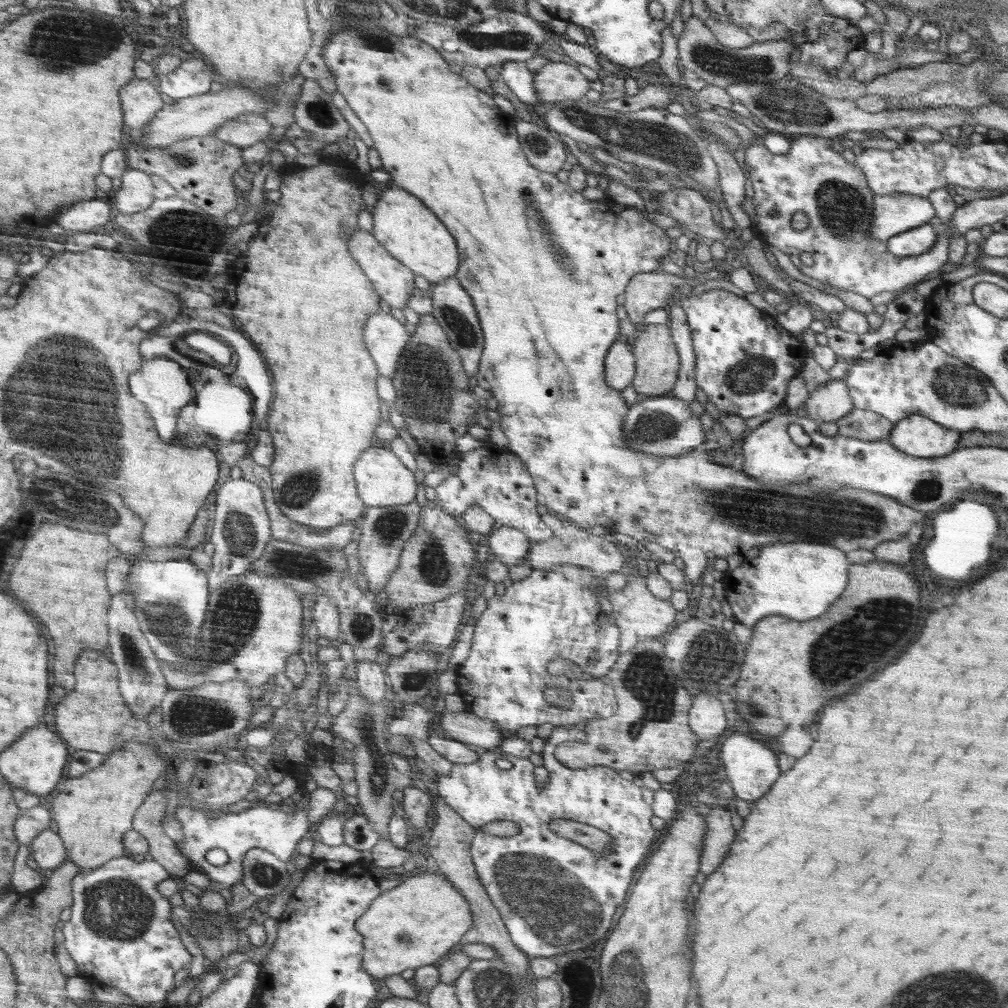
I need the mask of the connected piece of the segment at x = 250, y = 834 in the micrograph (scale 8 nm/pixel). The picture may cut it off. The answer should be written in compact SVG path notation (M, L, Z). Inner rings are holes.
M171 802L170 810L171 809L173 809L173 811L170 811L170 813L181 822L181 827L182 827L182 830L184 833L184 838L182 838L182 842L176 843L176 849L178 849L189 860L190 870L194 870L193 864L196 864L196 866L198 866L198 868L202 868L202 870L204 870L205 875L209 879L215 880L216 882L219 882L222 885L228 884L230 886L234 886L235 884L238 884L239 882L241 882L241 880L242 880L242 856L244 856L244 854L246 854L246 850L250 850L252 848L262 848L264 850L267 850L268 852L271 852L272 854L274 854L274 856L277 856L282 862L287 863L289 865L289 867L291 867L290 860L292 860L292 856L294 856L294 850L296 850L296 846L298 846L298 842L300 842L300 840L302 840L302 836L304 836L304 834L306 834L306 832L310 832L308 830L308 826L310 826L310 822L308 822L308 820L306 820L306 812L304 812L304 809L302 809L302 810L300 809L299 811L296 811L294 814L290 814L290 813L285 813L284 811L279 809L278 807L266 808L266 804L259 803L259 804L254 805L254 807L242 810L241 812L228 813L228 814L220 815L219 817L209 817L208 815L205 815L202 811L200 811L200 810L195 811L194 809L191 809L189 806L183 806L180 808L172 807L172 802ZM212 849L224 850L224 852L226 852L226 854L228 854L228 862L226 864L224 864L223 866L214 866L214 865L208 863L208 861L206 861L206 857L204 857L204 856L206 856L206 852L208 852L208 850L212 850Z

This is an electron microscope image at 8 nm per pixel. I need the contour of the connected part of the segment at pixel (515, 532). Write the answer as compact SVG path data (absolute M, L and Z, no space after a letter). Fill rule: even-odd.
M508 525L493 529L484 538L484 542L498 560L508 568L522 563L532 545L532 542L520 529Z

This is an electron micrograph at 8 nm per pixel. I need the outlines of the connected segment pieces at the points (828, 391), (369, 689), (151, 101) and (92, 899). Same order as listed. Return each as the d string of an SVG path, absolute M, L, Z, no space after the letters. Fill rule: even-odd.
M832 379L809 393L803 404L806 416L814 422L835 422L855 407L845 379Z
M368 660L358 661L356 672L356 683L357 687L360 688L360 695L368 703L385 702L387 688L384 678L386 676L380 665Z
M132 79L124 86L124 123L131 132L150 124L162 110L162 98L146 79Z
M132 857L113 858L106 865L82 871L75 878L72 916L62 930L66 948L79 964L80 976L87 977L90 982L98 980L102 984L110 984L111 987L122 980L121 991L138 1004L162 1002L176 988L174 974L186 964L190 966L192 956L184 950L178 934L174 932L174 924L170 922L170 902L156 890L156 884L166 878L168 872L154 859L138 864Z

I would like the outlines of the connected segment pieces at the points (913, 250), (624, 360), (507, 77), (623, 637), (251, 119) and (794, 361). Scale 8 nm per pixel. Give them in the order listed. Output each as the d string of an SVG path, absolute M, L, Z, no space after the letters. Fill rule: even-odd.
M930 223L921 225L888 239L887 249L900 257L918 256L932 250L935 242L938 241L936 233Z
M625 340L615 342L607 354L606 383L616 390L624 390L633 381L635 375L635 356L631 345Z
M509 60L498 66L500 79L528 107L538 105L539 100L534 90L533 72L525 61Z
M631 580L624 588L611 597L607 597L607 603L612 602L614 610L610 609L610 613L612 613L612 618L616 618L616 625L618 624L618 630L620 630L620 650L624 652L631 651L644 639L664 637L664 632L668 632L670 624L676 618L675 607L669 601L655 598L642 580Z
M248 112L215 128L211 136L244 149L264 141L270 136L271 128L272 125L262 114Z
M723 289L688 295L681 307L693 340L696 358L695 383L719 412L748 419L752 416L764 416L766 412L778 408L784 402L788 382L800 372L804 358L810 356L810 352L806 352L806 348L792 334L788 334L788 330L782 325L778 326L778 321L772 320L768 313L754 308L749 300Z

